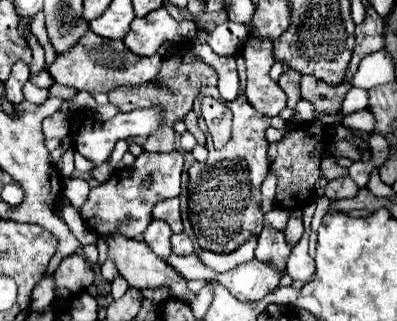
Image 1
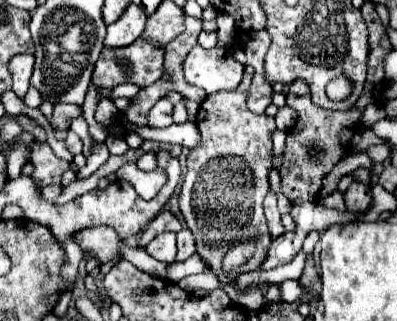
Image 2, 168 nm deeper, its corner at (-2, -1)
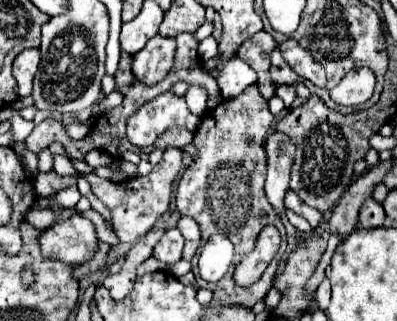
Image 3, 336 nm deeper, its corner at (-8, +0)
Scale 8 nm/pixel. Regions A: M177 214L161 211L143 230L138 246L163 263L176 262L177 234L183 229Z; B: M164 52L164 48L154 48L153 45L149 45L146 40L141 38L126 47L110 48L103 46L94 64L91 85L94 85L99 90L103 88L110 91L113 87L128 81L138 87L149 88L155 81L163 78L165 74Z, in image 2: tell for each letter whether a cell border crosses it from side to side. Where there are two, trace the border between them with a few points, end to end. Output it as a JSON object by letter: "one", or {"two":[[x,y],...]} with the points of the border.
{"A":{"two":[[177,233],[169,230],[159,232],[146,247]]},"B":"one"}

